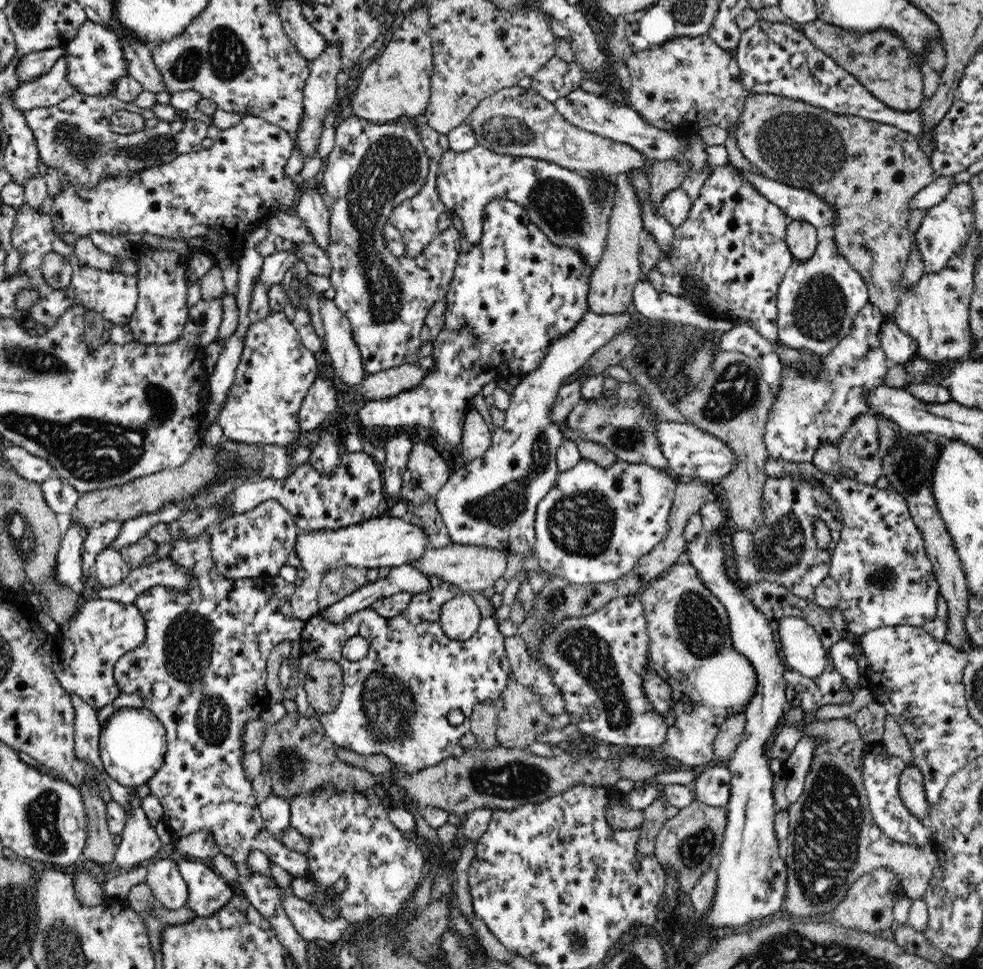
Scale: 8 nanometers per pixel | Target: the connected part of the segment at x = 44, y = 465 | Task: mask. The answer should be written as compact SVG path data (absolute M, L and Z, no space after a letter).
M8 444L3 458L5 465L14 467L28 481L44 483L55 476L54 467L48 460L30 454L25 448Z

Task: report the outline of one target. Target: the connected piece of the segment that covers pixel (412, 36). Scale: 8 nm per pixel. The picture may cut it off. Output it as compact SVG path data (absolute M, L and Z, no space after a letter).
M417 6L412 13L403 16L401 23L387 39L383 53L375 56L372 64L362 72L350 100L353 116L381 125L402 116L424 114L434 67L428 8Z

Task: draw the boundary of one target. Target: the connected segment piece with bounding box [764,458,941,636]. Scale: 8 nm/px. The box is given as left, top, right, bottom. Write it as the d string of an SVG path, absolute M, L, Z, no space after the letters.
M770 458L764 466L768 478L784 475L798 475L805 480L819 482L826 488L827 494L838 502L844 514L845 528L841 532L840 541L836 544L829 577L838 585L840 604L838 610L844 616L851 634L856 636L876 630L884 626L911 625L924 627L934 621L938 612L938 596L941 595L940 583L936 580L933 566L925 550L922 533L915 526L904 498L891 489L876 489L875 485L864 485L853 480L850 473L836 481L833 476L826 476L818 470L812 461L806 463L788 463Z

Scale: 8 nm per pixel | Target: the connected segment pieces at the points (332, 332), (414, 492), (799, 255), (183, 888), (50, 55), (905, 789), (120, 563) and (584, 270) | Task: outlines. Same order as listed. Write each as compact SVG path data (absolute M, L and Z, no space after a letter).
M320 294L319 305L320 316L325 330L325 349L328 352L328 356L330 356L331 365L334 367L334 377L338 382L343 382L343 384L350 383L350 385L355 385L356 383L361 383L366 374L363 371L361 352L353 339L351 322L334 299Z
M420 441L411 446L406 470L403 474L403 488L401 498L407 499L408 513L402 516L402 520L420 528L425 532L428 539L428 546L433 548L443 548L452 544L453 541L444 520L441 519L440 510L437 508L437 495L449 480L452 471L449 470L446 460L442 457L438 448L431 447L426 442Z
M789 220L785 232L786 244L793 260L810 260L818 246L818 228L804 220Z
M169 859L149 861L145 882L152 887L156 898L168 909L181 909L186 904L187 886L180 874L177 862Z
M48 48L44 51L33 52L24 56L21 60L18 75L19 81L28 82L44 76L59 62L62 56L65 56L64 48Z
M916 766L908 767L900 776L900 786L898 786L902 802L906 803L906 807L920 817L922 820L928 821L930 810L926 804L924 794L923 776L920 769Z
M104 548L98 552L94 565L95 578L104 587L120 584L130 572L126 561L114 548Z
M505 198L492 200L484 208L482 240L480 244L473 245L468 254L461 252L454 273L454 281L446 296L446 328L436 332L432 338L437 365L418 388L392 398L367 401L359 414L366 427L417 424L435 430L439 438L456 446L461 442L464 415L472 407L472 396L481 392L486 382L518 377L533 371L541 363L552 340L571 331L589 310L586 297L592 270L569 248L552 244L532 224L528 213L519 204Z

